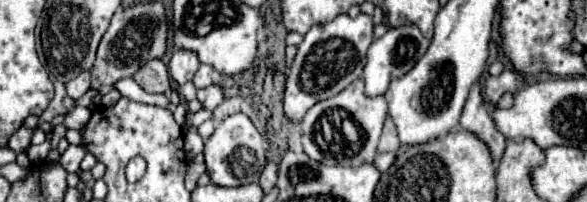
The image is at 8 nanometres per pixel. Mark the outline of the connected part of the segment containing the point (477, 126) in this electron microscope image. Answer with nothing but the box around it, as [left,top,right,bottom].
[460,85,506,165]

